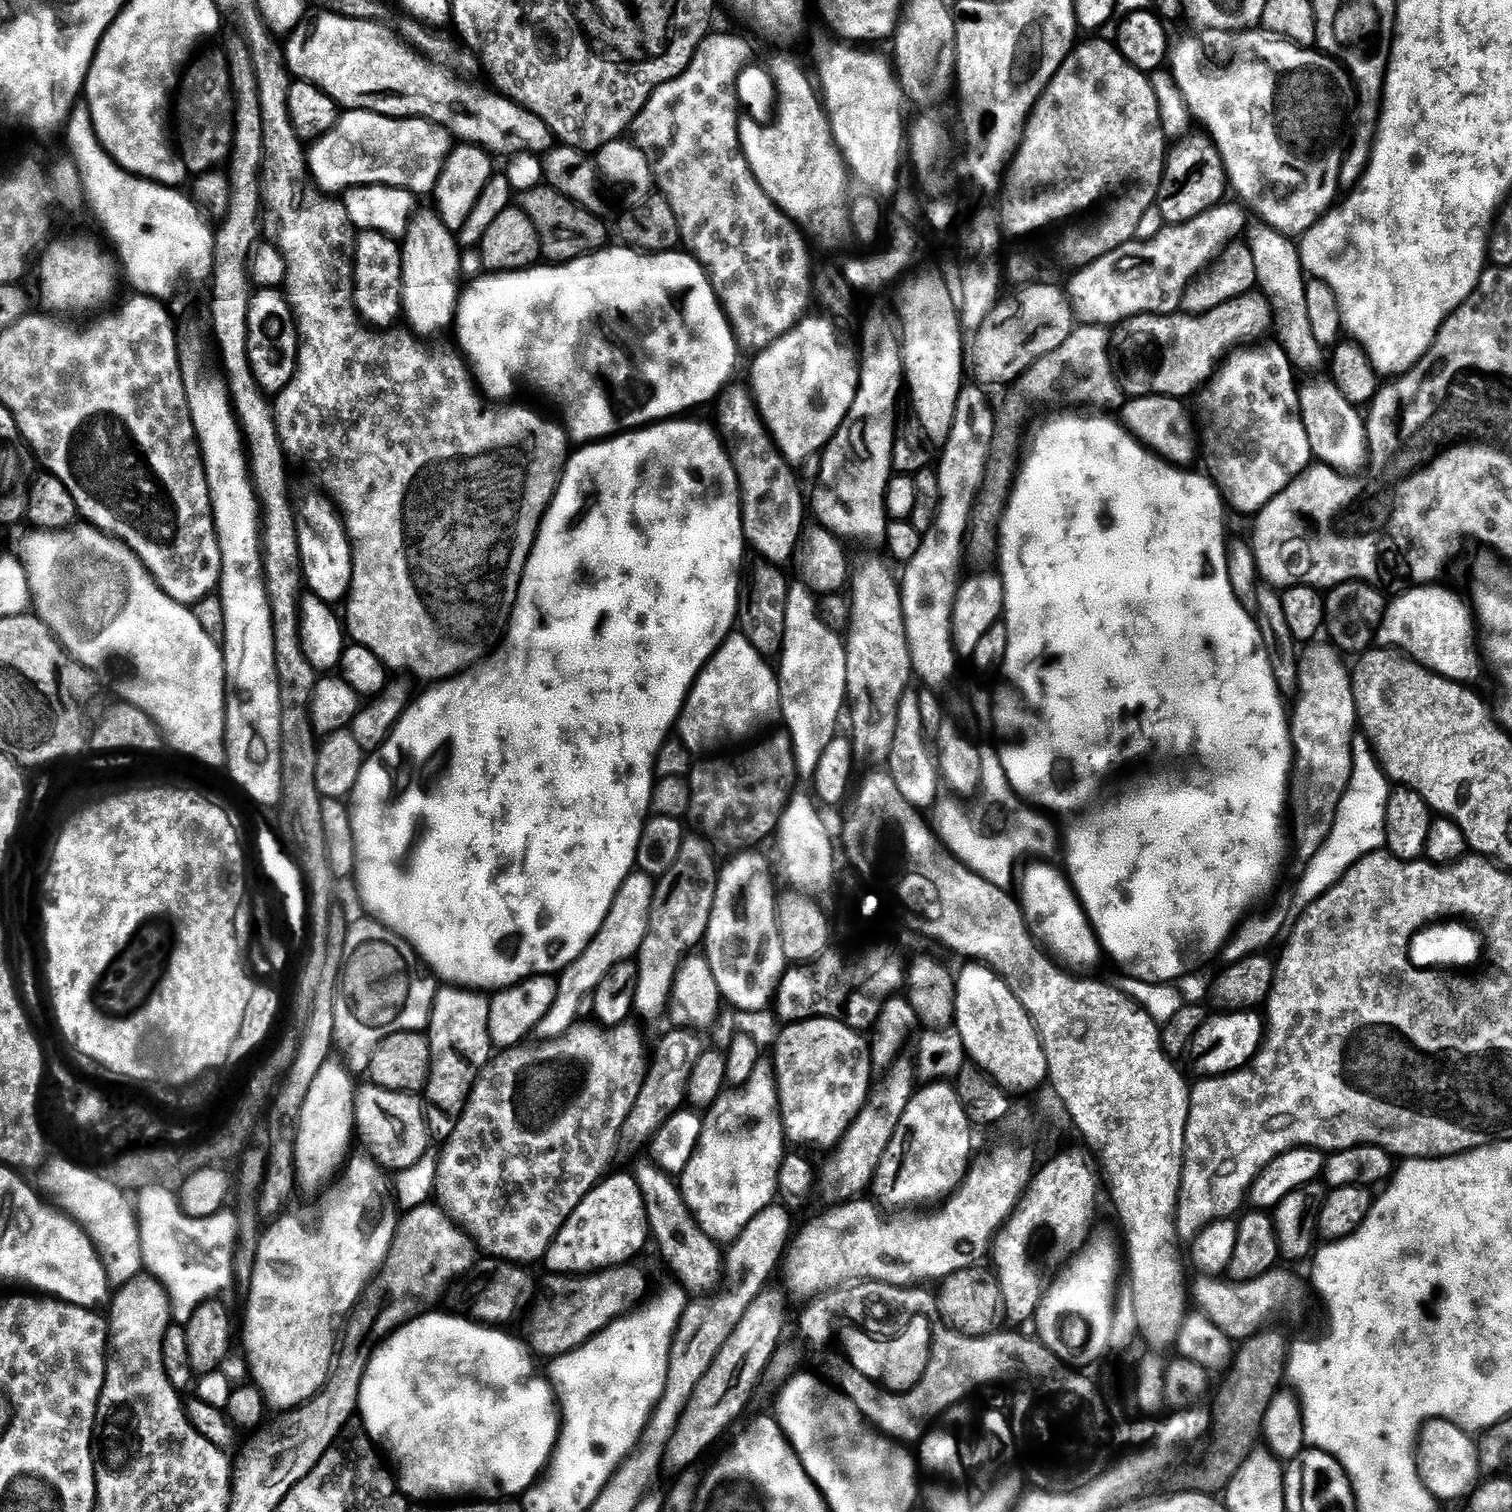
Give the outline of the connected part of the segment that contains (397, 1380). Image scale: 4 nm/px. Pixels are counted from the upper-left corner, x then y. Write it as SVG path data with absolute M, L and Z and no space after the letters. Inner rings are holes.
M432 1310L423 1316L418 1316L414 1320L408 1321L408 1323L402 1325L400 1328L397 1328L395 1332L392 1333L391 1336L388 1337L387 1340L384 1341L383 1344L380 1345L379 1348L373 1352L372 1357L370 1358L370 1362L368 1363L368 1369L366 1370L366 1374L362 1378L362 1390L360 1391L360 1406L358 1409L359 1419L364 1419L364 1428L366 1431L367 1439L371 1440L373 1445L387 1459L390 1461L392 1459L391 1467L394 1469L394 1479L400 1489L401 1492L404 1493L405 1496L408 1497L409 1500L413 1502L428 1502L431 1501L431 1496L452 1496L448 1498L458 1498L461 1492L476 1492L477 1497L480 1498L516 1498L521 1494L528 1491L529 1488L532 1487L533 1484L537 1483L541 1479L542 1473L547 1469L551 1459L552 1453L556 1451L556 1442L558 1439L558 1433L560 1431L560 1425L562 1423L561 1417L558 1415L558 1397L550 1383L549 1377L547 1375L539 1376L536 1373L536 1364L537 1361L534 1359L533 1353L530 1351L527 1343L523 1339L515 1340L512 1336L507 1336L507 1331L501 1330L496 1326L489 1326L486 1324L479 1323L471 1318L465 1318L463 1315L457 1314L457 1316L447 1316L444 1312L436 1312L440 1310Z

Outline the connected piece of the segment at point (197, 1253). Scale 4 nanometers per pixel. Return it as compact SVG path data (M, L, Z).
M156 1185L154 1187L146 1187L139 1191L136 1198L136 1209L137 1209L137 1220L140 1226L140 1241L142 1242L142 1256L145 1269L149 1273L156 1277L158 1281L166 1289L168 1295L171 1298L171 1308L172 1308L172 1318L173 1321L180 1326L188 1324L190 1317L195 1309L201 1305L202 1302L206 1300L215 1299L220 1295L223 1295L230 1286L233 1287L235 1281L235 1272L233 1270L233 1254L236 1250L236 1240L237 1240L237 1215L230 1210L225 1210L219 1212L217 1215L210 1215L204 1219L194 1219L192 1216L188 1216L184 1212L184 1209L180 1205L179 1197L172 1191L169 1187L165 1185Z

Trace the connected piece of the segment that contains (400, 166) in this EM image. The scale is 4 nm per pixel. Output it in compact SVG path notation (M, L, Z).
M345 111L333 128L307 149L306 161L315 187L324 194L344 194L349 188L365 188L371 184L385 184L388 188L405 188L417 198L435 193L436 183L444 169L454 137L431 120L383 116L373 112Z

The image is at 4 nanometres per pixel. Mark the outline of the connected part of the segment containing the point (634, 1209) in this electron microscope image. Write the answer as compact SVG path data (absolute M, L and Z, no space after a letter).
M615 1172L605 1175L588 1191L586 1198L578 1202L576 1209L568 1215L568 1221L558 1230L542 1261L549 1273L591 1274L601 1268L611 1268L613 1264L631 1261L635 1257L632 1255L647 1240L649 1242L649 1229L641 1220L636 1177L628 1172Z

